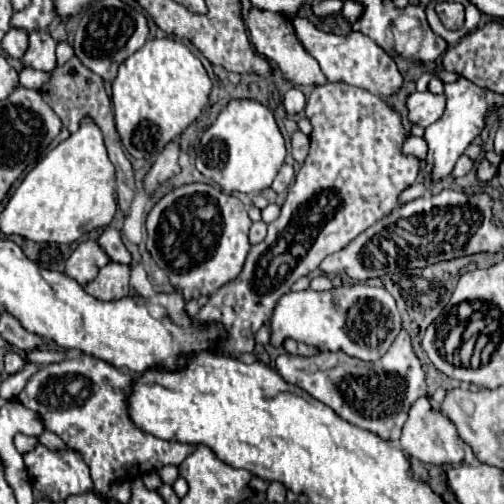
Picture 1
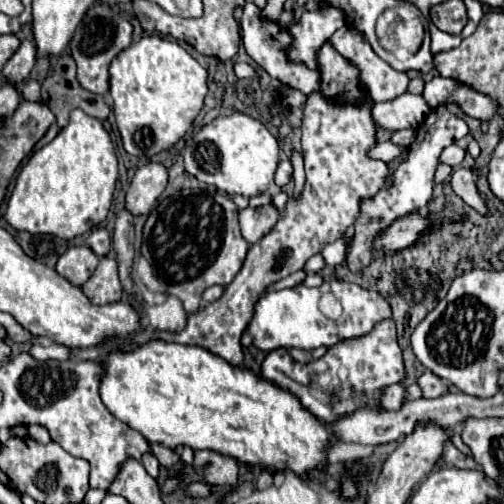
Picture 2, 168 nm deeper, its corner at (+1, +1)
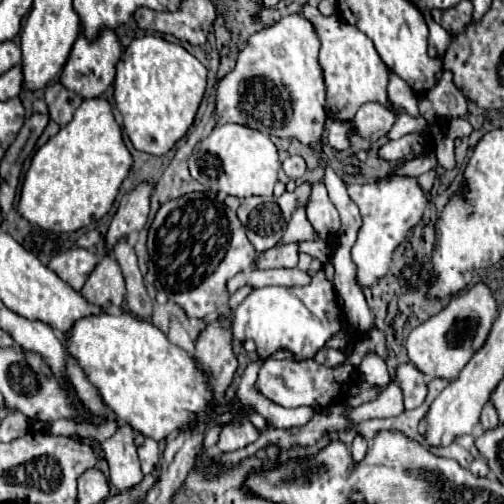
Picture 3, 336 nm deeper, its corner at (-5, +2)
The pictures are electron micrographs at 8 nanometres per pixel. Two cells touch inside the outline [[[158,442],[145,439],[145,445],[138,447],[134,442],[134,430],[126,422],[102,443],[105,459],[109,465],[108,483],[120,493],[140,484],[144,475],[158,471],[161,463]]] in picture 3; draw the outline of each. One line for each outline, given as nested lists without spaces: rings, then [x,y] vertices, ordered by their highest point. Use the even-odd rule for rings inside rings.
[[[126,422],[102,443],[105,459],[109,465],[108,483],[120,493],[137,486],[144,479],[139,461],[138,446],[134,442],[134,430]]]
[[[146,438],[145,445],[138,447],[139,461],[141,462],[141,468],[144,475],[158,471],[161,461],[159,458],[160,449],[157,443],[158,442],[152,438]]]

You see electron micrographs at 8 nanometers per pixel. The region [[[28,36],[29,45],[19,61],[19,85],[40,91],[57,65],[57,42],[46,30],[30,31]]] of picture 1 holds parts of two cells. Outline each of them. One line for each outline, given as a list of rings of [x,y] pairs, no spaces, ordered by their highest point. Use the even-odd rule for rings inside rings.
[[[46,30],[30,31],[28,36],[29,45],[23,58],[19,61],[20,66],[51,73],[57,65],[57,42]]]
[[[28,66],[19,68],[19,85],[40,91],[43,84],[51,78],[51,73],[31,69]]]

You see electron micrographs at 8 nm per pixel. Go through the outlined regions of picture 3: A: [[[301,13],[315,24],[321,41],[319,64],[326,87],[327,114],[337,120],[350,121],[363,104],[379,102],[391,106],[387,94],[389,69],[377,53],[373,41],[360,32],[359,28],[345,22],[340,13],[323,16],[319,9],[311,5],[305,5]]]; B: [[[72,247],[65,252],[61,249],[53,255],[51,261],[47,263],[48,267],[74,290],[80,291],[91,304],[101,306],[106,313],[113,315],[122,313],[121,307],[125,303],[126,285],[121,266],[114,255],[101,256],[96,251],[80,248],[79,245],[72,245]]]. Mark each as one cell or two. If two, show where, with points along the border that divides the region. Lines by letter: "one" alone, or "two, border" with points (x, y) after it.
A: one
B: two, border (101, 256), (82, 285), (81, 290)

